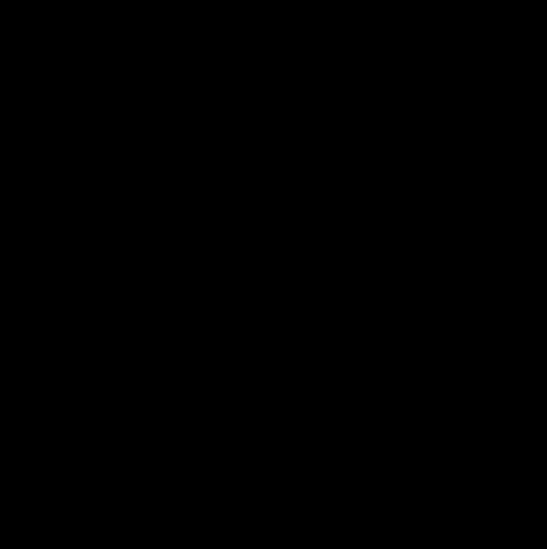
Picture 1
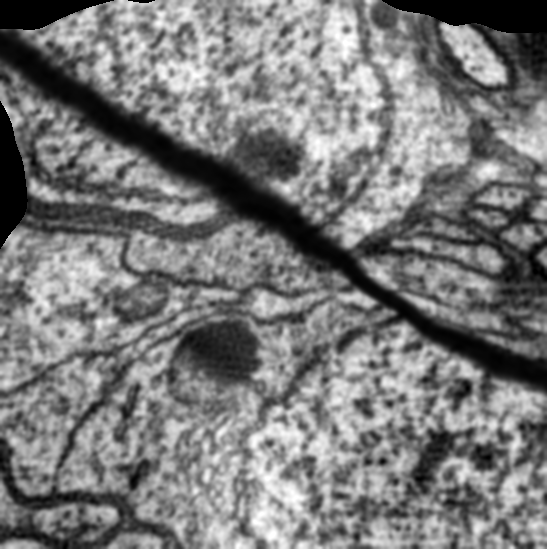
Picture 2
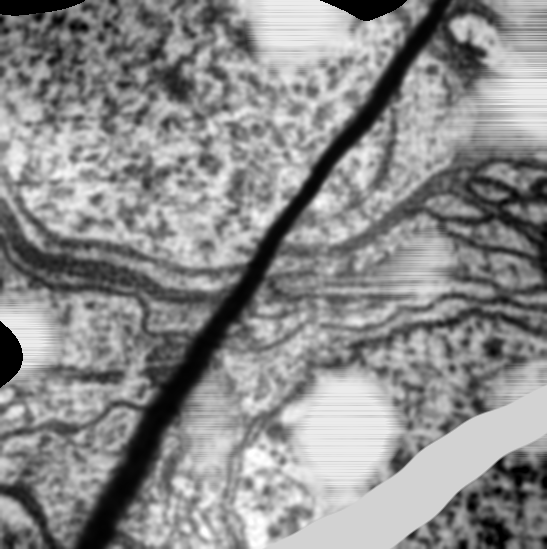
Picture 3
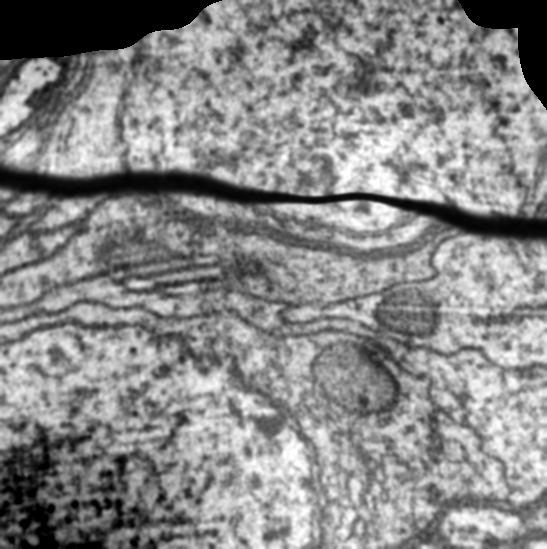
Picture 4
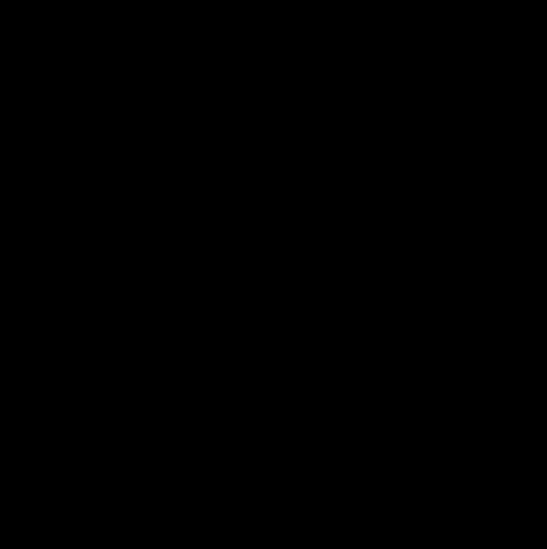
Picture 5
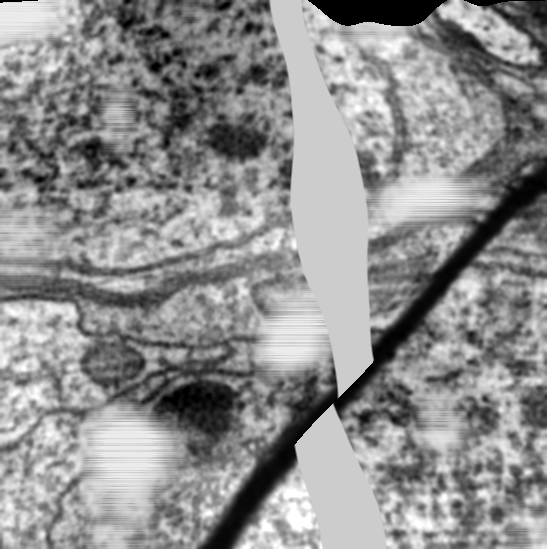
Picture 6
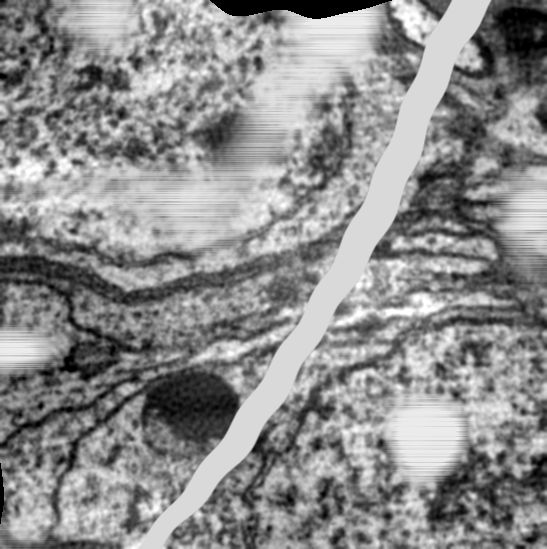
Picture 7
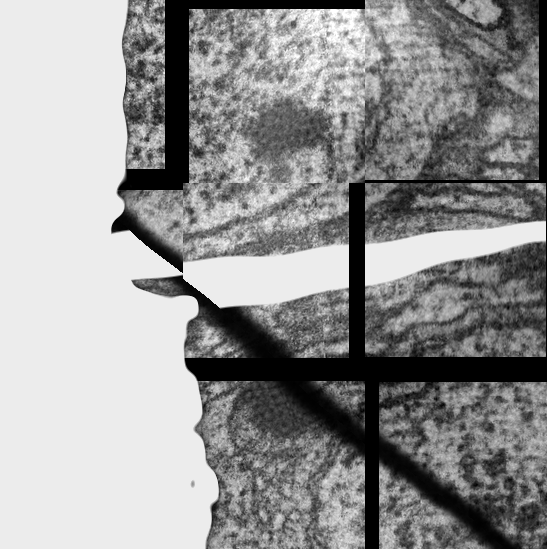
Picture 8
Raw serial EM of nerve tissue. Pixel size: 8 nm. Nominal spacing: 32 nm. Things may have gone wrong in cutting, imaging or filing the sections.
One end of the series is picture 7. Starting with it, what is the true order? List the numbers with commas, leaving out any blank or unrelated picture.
7, 8, 2, 6, 3, 4

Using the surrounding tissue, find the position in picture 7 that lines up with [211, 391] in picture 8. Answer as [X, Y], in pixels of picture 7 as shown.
[120, 393]

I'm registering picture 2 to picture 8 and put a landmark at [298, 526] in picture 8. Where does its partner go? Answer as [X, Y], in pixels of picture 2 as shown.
[227, 478]

